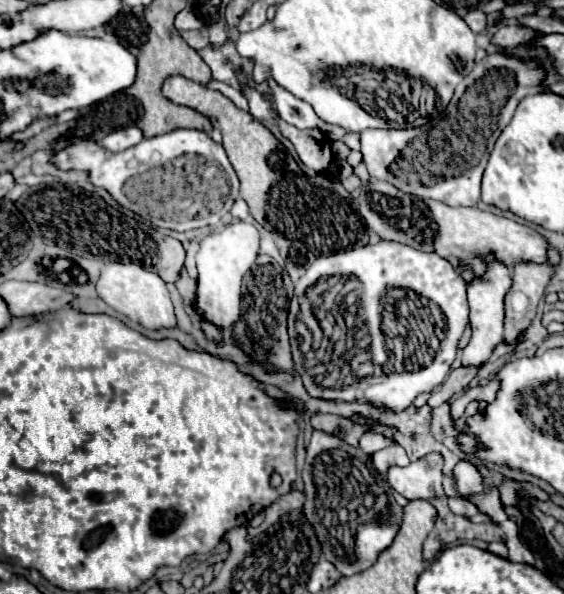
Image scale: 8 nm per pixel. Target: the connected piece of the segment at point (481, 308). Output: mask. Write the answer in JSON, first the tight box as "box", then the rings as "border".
{"box":[461,261,511,369],"border":[[[499,261],[489,263],[485,275],[467,285],[473,337],[471,337],[469,345],[463,349],[463,357],[461,357],[463,367],[481,369],[485,365],[485,361],[491,357],[493,349],[503,341],[503,297],[509,291],[509,287],[511,287],[511,269]]]}

